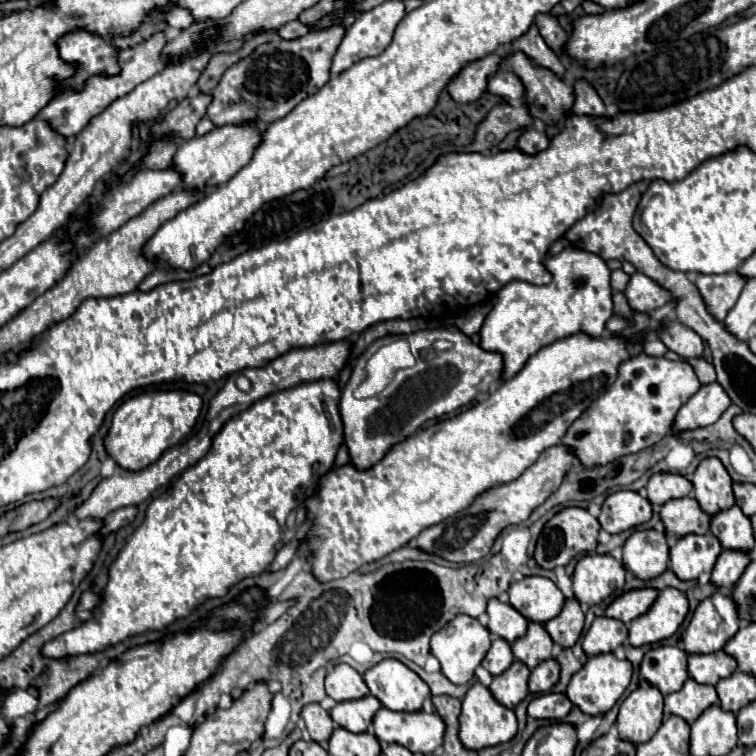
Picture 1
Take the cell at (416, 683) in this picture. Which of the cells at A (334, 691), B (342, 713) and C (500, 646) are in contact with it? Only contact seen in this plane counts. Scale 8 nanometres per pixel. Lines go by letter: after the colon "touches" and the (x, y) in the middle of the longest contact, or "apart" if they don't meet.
A: touches (365, 684)
B: touches (376, 698)
C: apart

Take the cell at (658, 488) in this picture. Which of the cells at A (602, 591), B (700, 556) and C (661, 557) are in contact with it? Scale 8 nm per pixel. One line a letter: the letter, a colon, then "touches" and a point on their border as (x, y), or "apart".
A: apart
B: apart
C: apart

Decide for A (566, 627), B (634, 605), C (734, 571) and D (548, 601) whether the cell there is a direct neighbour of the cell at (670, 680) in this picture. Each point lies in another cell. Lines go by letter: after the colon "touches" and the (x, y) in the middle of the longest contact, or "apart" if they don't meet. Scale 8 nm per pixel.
A: apart
B: apart
C: apart
D: apart

